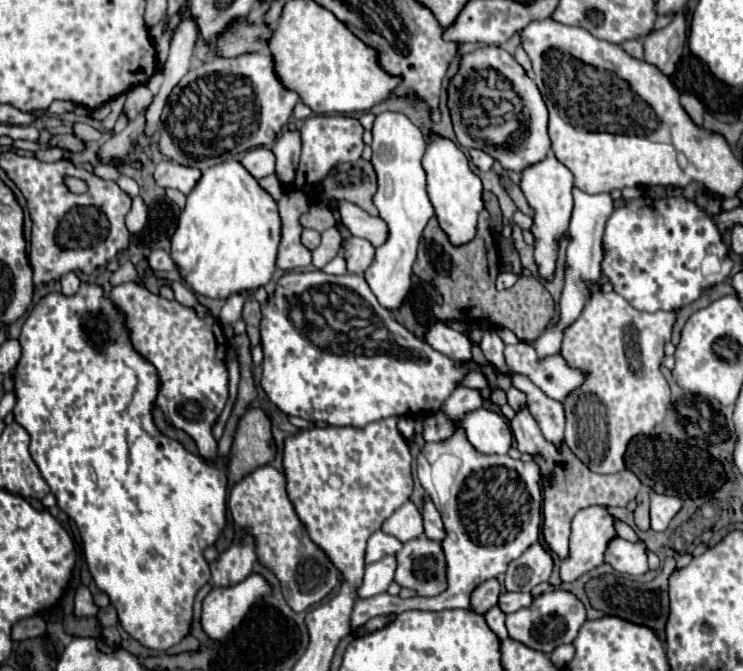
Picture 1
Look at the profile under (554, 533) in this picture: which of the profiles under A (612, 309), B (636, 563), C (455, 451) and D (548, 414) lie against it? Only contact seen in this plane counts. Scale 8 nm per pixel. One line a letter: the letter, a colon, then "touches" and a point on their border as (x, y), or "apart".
A: touches (586, 464)
B: apart
C: touches (541, 493)
D: touches (540, 428)

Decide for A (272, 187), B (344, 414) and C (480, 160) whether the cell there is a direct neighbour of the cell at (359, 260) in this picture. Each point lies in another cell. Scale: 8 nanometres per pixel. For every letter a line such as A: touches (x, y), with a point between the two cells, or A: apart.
A: apart
B: touches (355, 273)
C: apart

